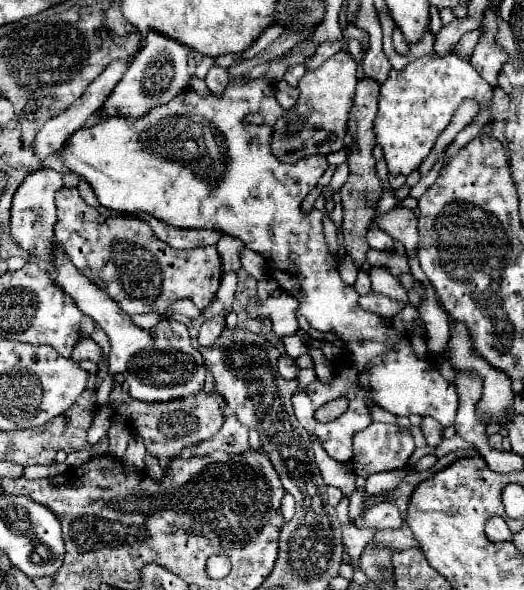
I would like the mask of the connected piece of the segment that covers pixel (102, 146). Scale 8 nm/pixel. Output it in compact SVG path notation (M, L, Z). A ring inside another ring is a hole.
M239 75L239 77L235 77L235 79L229 81L229 85L225 87L223 95L201 97L201 95L197 95L197 93L191 91L191 89L183 89L183 91L181 91L177 97L173 97L169 103L163 103L163 105L159 105L159 107L153 107L145 117L139 117L139 119L101 115L99 121L97 121L93 127L89 127L89 129L77 129L77 131L63 143L63 147L61 147L61 159L63 159L63 165L65 165L71 173L77 173L79 177L83 177L83 179L93 187L93 191L95 191L95 195L97 195L97 199L99 199L99 203L101 203L103 207L107 207L107 209L125 211L125 213L143 211L143 213L151 213L151 215L155 215L155 217L167 221L169 225L175 225L175 227L181 227L181 229L201 229L201 227L203 227L203 229L215 229L215 231L221 231L221 233L227 233L227 235L233 235L233 237L243 239L245 247L255 249L257 253L261 253L261 255L267 259L267 275L273 277L273 279L279 283L281 289L293 293L293 295L299 299L299 303L301 303L301 305L299 305L299 315L303 315L303 317L309 321L309 325L315 327L317 331L335 331L335 333L347 343L347 347L349 347L349 359L351 359L351 363L355 365L353 369L357 371L357 381L359 381L359 383L347 383L347 375L339 373L329 385L325 385L325 383L321 383L319 379L315 379L315 381L309 385L309 389L307 389L307 391L311 391L311 393L307 393L307 391L303 391L303 389L297 389L297 393L293 395L293 411L295 411L295 417L299 419L301 427L307 429L311 435L319 437L321 443L323 443L323 447L325 447L325 451L327 451L333 459L337 459L337 461L349 461L349 459L353 457L351 437L353 437L357 431L365 429L365 427L371 423L369 411L367 411L367 403L375 403L375 405L383 407L385 411L389 411L389 413L393 413L393 415L411 415L411 413L421 415L421 417L423 417L423 415L429 415L429 417L437 419L443 427L451 427L453 421L455 421L455 409L457 409L457 393L455 393L455 387L449 385L449 383L441 377L441 373L437 371L437 365L435 365L433 361L419 361L419 359L415 357L413 347L411 347L411 343L409 343L409 335L397 333L397 331L385 327L379 317L375 317L373 313L367 313L367 311L363 311L363 309L359 307L359 303L357 303L357 297L359 297L357 291L341 281L341 277L339 277L339 273L337 273L337 263L329 257L329 249L327 249L327 243L325 243L325 237L323 237L323 225L321 225L323 213L317 211L317 209L313 209L309 215L301 215L301 209L299 209L301 199L305 199L307 193L317 185L319 177L325 173L325 169L327 169L329 165L327 165L325 157L303 157L303 159L297 161L297 163L279 163L279 161L273 157L273 153L271 153L271 149L269 149L269 137L271 137L271 129L273 129L273 125L275 125L275 121L277 121L277 117L279 117L281 113L283 113L283 107L279 105L279 101L277 101L277 97L275 97L275 87L273 87L273 83L269 83L269 81L263 79L263 77L261 77L261 79L247 79L245 75ZM255 111L261 113L263 125L245 123L245 117L247 117L247 115L253 115ZM341 395L347 395L347 397L349 397L349 407L347 407L347 411L341 413L335 421L319 423L319 421L315 419L317 409L323 407L325 403L329 403L329 401L341 397Z

